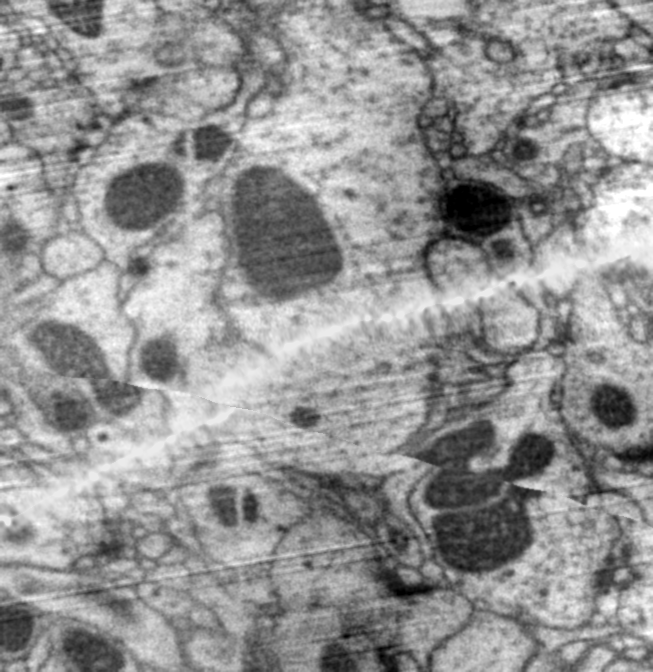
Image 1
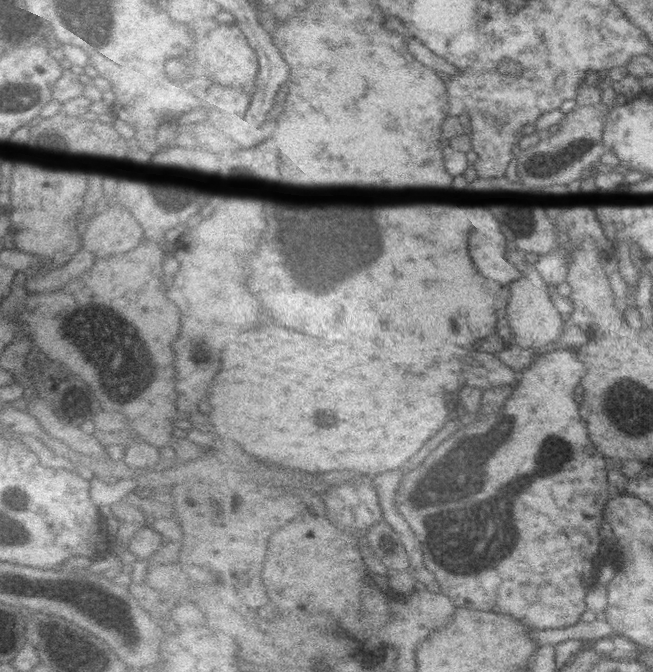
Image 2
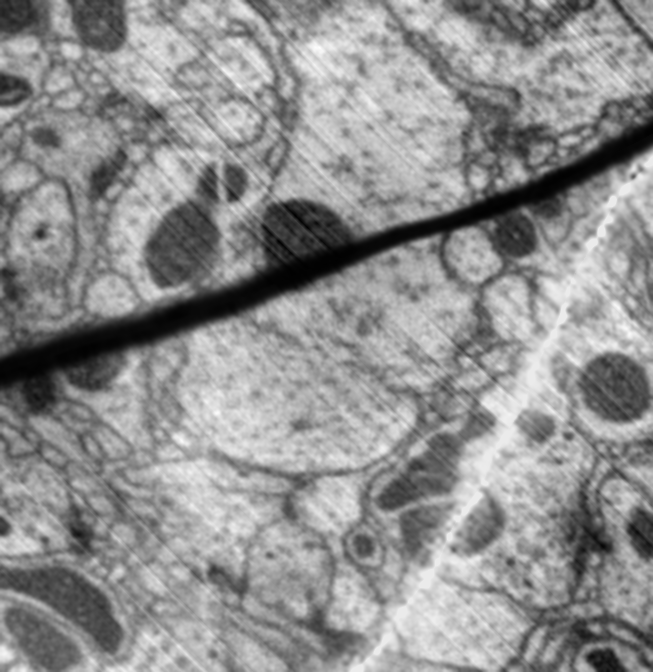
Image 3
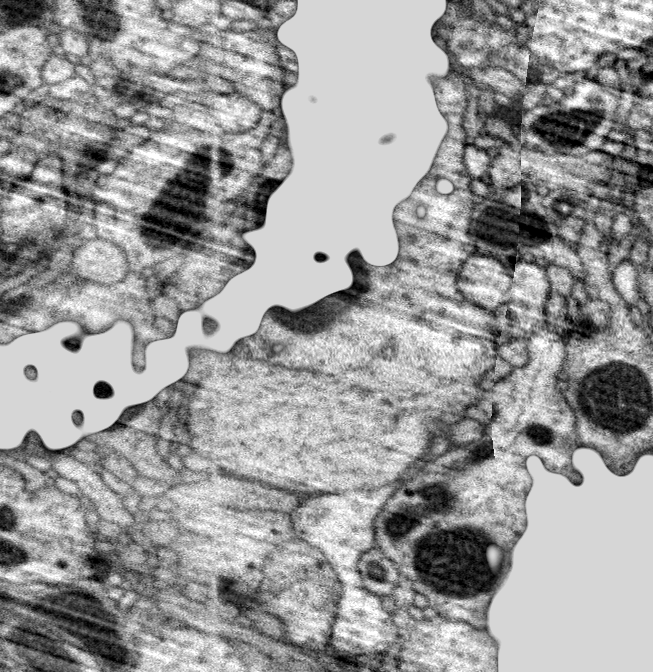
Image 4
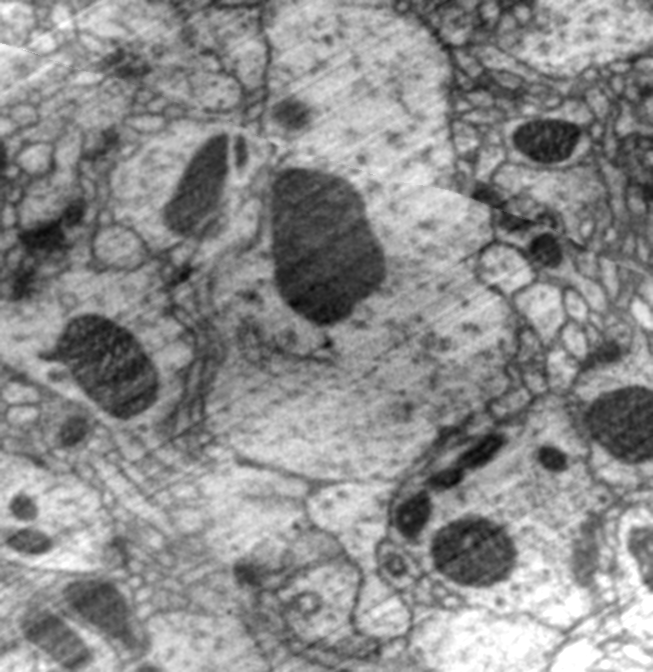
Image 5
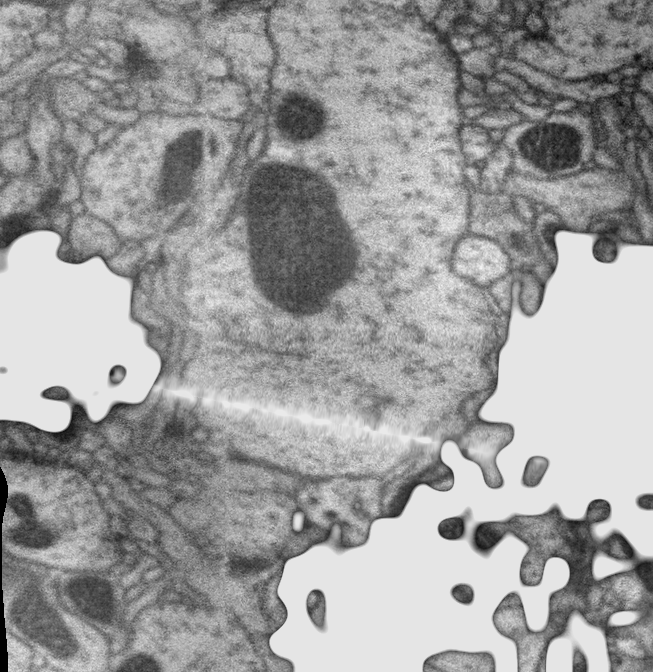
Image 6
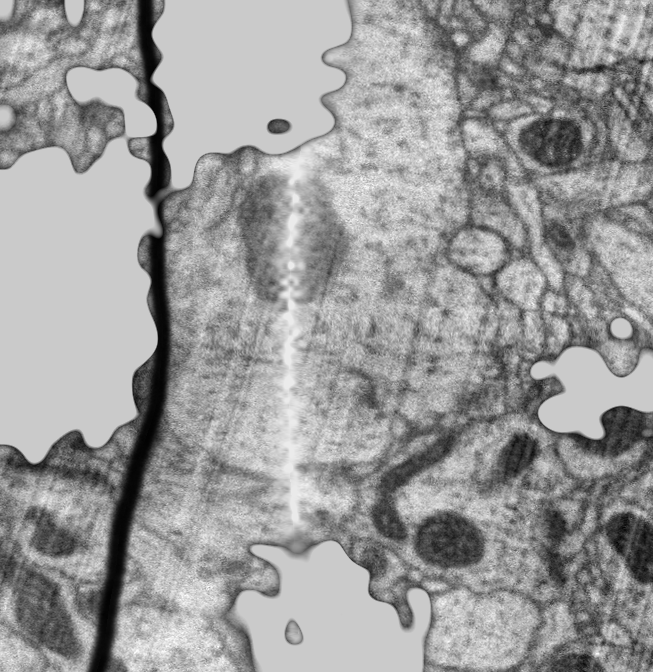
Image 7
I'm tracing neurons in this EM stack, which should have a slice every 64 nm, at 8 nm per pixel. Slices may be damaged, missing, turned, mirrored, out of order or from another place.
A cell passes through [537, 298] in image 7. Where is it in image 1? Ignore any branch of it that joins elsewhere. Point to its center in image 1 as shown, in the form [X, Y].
[512, 324]

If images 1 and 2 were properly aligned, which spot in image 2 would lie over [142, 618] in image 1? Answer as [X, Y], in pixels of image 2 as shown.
[129, 620]

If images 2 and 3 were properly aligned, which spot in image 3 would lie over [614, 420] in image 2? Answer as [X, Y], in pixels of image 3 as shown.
[599, 399]

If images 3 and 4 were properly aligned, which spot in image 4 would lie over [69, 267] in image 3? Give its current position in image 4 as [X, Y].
[59, 238]

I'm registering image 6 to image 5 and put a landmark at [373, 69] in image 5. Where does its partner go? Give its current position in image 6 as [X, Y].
[379, 74]

